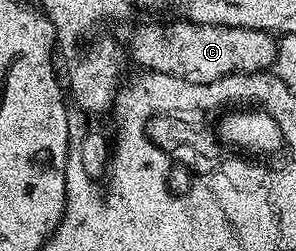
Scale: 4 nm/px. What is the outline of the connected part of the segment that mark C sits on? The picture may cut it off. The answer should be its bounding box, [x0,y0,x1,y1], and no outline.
[127,21,277,84]

